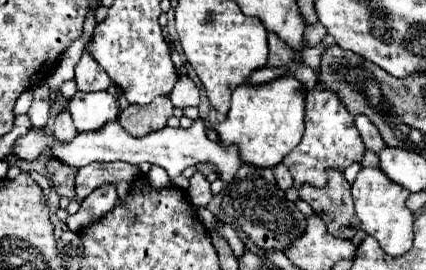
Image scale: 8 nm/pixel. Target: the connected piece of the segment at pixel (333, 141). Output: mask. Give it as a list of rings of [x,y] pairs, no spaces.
[[[321,84],[307,90],[303,140],[283,160],[293,176],[293,186],[301,188],[303,184],[309,184],[321,188],[327,182],[327,170],[343,172],[349,164],[360,163],[365,151],[359,131],[353,124],[353,116],[345,110],[345,104],[337,98],[337,94],[333,90],[323,90]]]

